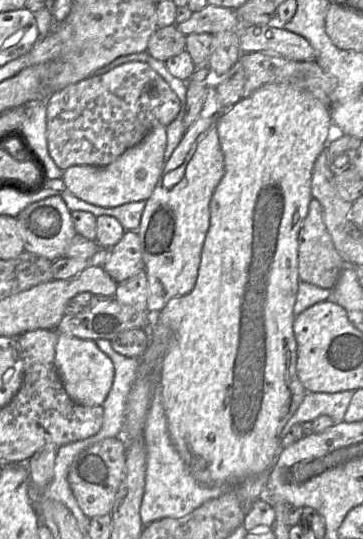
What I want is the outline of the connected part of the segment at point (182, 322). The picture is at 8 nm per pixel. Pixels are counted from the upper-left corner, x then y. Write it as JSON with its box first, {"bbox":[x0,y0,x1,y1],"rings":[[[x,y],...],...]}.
{"bbox":[157,83,333,486],"rings":[[[286,83],[265,85],[226,109],[218,122],[218,136],[225,173],[210,201],[210,226],[201,251],[196,284],[188,294],[172,298],[157,313],[157,319],[173,331],[173,341],[163,361],[161,395],[171,441],[195,480],[205,486],[238,484],[247,477],[270,471],[281,449],[284,427],[308,393],[297,374],[297,343],[293,313],[299,284],[298,235],[312,199],[311,183],[315,161],[333,136],[329,108],[301,86]]]}

